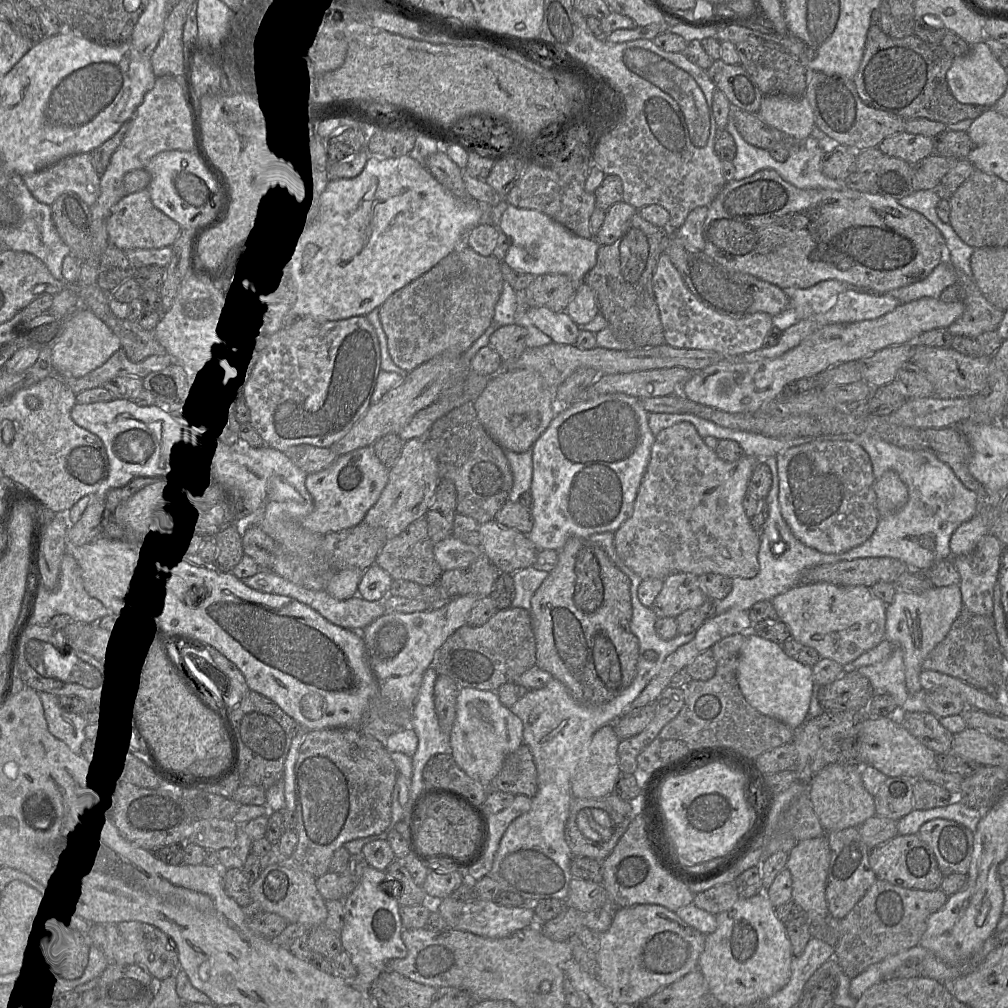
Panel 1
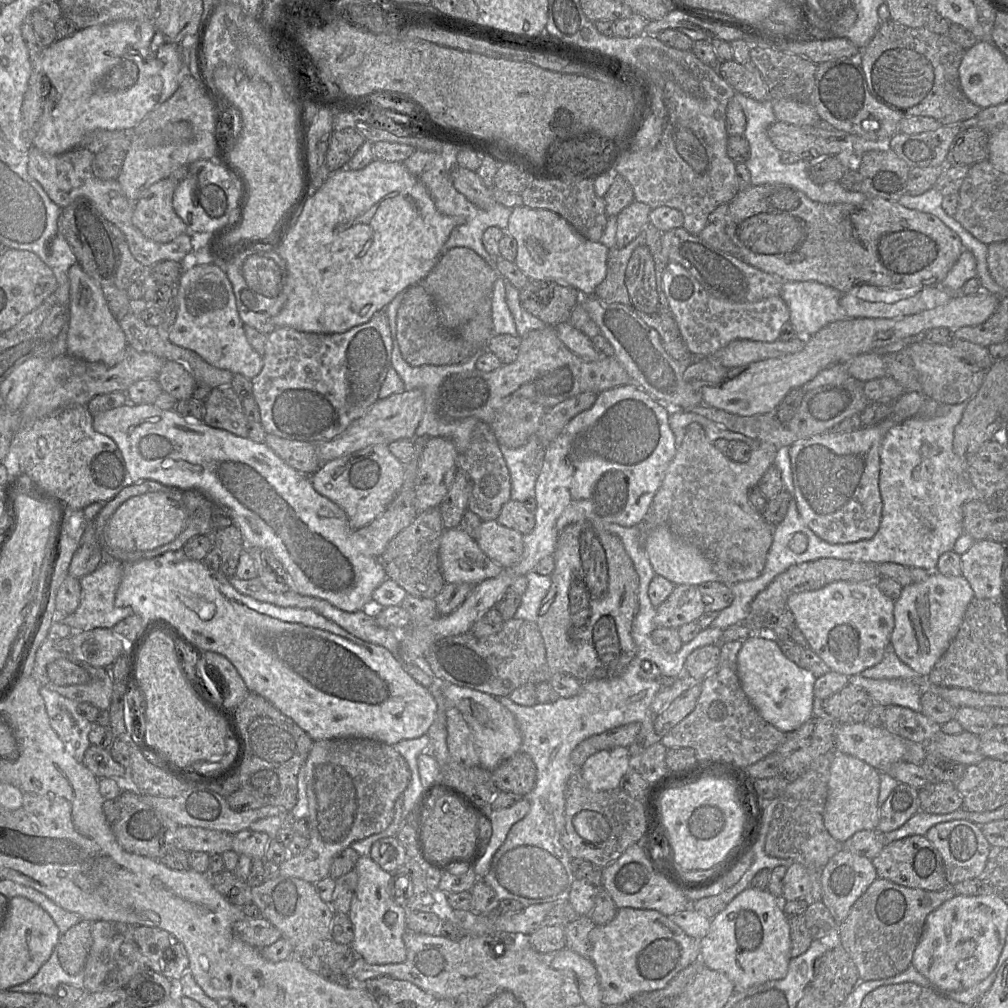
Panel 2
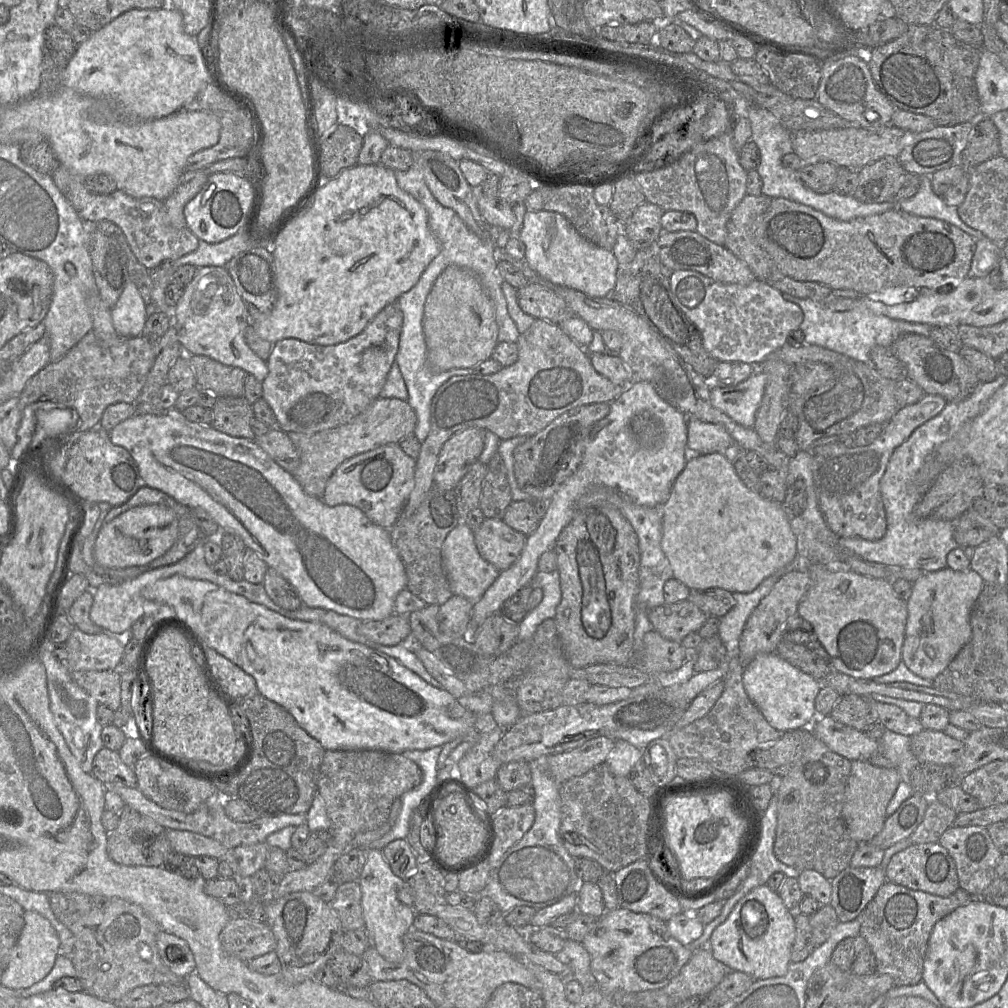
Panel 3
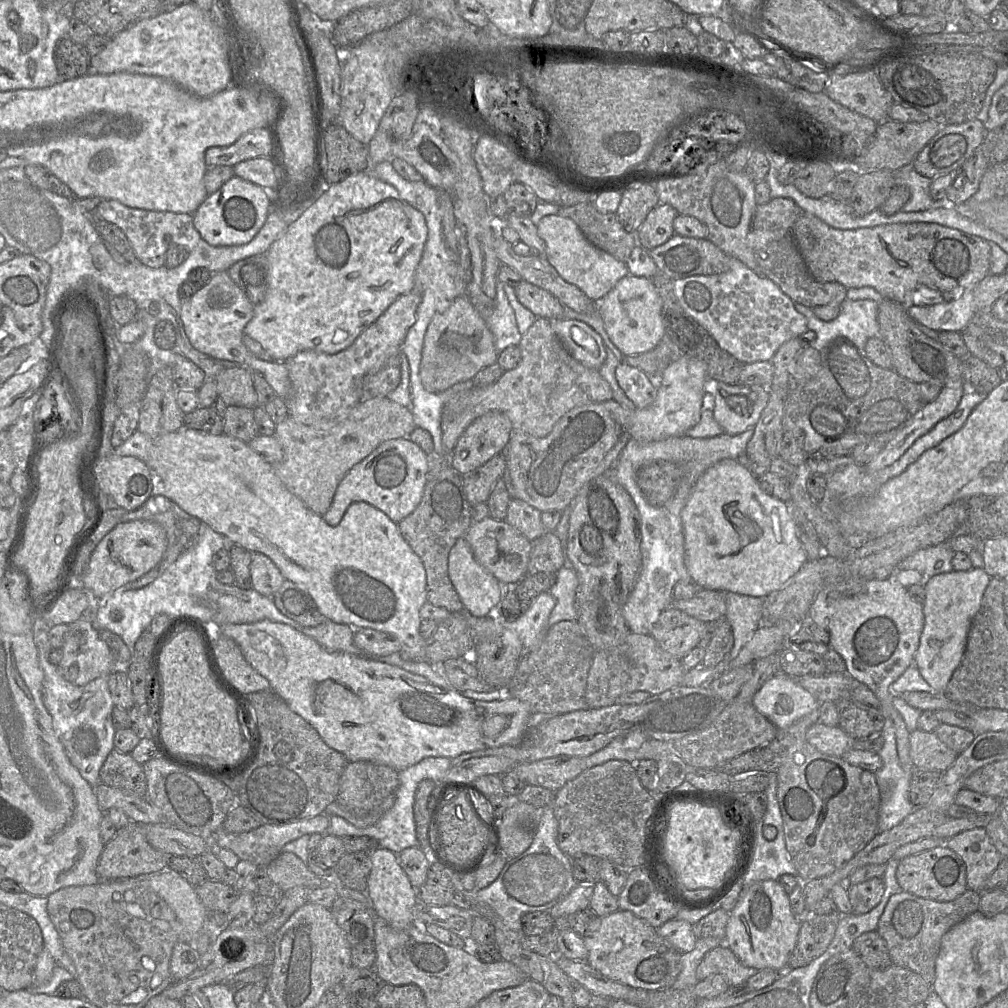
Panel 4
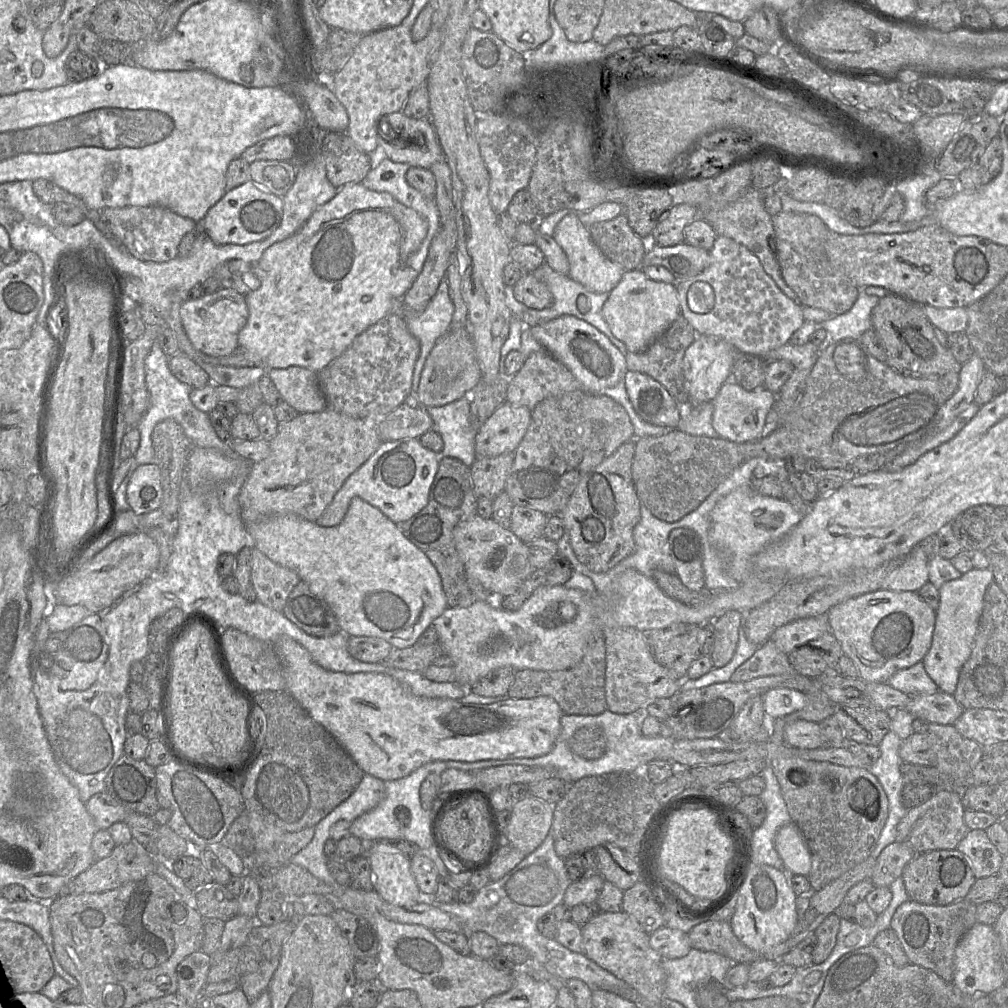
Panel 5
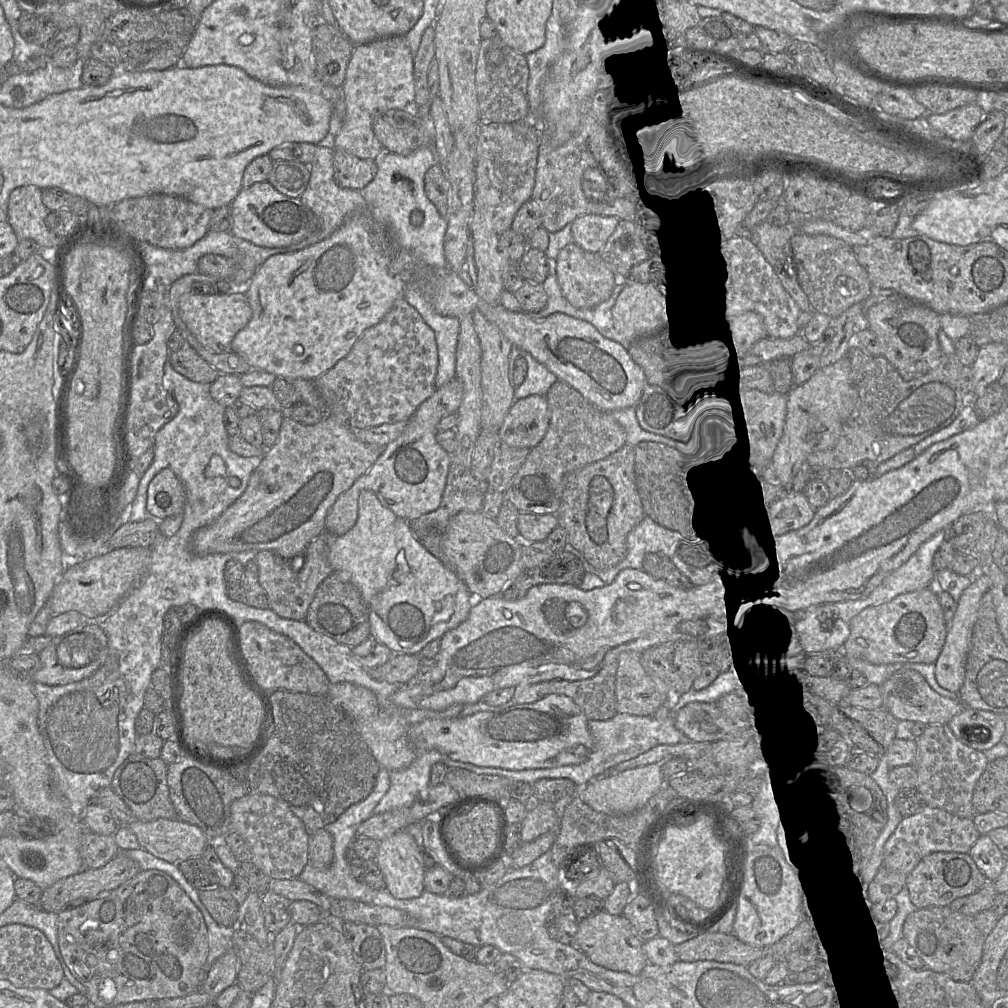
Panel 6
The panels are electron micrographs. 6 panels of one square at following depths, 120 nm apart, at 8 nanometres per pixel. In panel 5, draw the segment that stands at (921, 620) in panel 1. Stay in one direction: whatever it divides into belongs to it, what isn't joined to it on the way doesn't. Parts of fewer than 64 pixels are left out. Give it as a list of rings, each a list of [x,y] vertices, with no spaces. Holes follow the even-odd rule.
[[[972,568],[961,577],[944,583],[938,590],[939,607],[929,651],[922,660],[923,666],[936,683],[939,691],[948,694],[955,692],[959,673],[969,659],[977,634],[979,620],[984,607],[987,587],[994,581],[992,570]]]

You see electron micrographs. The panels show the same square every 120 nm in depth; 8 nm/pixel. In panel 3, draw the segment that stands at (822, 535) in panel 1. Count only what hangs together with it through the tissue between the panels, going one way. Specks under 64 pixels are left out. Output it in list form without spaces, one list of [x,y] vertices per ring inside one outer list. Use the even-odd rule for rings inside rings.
[[[924,394],[917,402],[901,407],[869,445],[828,444],[809,451],[813,494],[826,524],[839,538],[859,537],[875,541],[884,536],[886,515],[879,484],[890,457],[917,427],[938,415],[946,404],[940,395]]]

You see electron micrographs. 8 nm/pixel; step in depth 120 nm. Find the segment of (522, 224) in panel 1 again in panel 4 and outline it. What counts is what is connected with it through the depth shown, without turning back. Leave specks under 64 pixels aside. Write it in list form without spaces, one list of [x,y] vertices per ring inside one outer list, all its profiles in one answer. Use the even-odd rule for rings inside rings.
[[[547,215],[537,223],[537,232],[545,242],[547,261],[565,281],[578,287],[594,301],[605,297],[619,280],[629,274],[626,262],[596,247],[568,217]]]

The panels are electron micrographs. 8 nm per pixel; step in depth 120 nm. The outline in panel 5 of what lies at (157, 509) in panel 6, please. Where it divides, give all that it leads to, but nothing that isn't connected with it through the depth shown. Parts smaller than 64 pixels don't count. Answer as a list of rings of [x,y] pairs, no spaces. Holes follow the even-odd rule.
[[[155,464],[138,465],[132,472],[126,490],[130,509],[137,515],[146,514],[161,507],[163,490],[160,469]]]

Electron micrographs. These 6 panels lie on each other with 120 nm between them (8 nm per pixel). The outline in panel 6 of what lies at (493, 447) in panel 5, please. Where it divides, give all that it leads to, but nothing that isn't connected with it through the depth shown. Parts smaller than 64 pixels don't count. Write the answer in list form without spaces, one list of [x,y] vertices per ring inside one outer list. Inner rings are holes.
[[[530,395],[516,399],[498,431],[501,443],[511,447],[533,448],[544,438],[550,422],[546,396]]]

